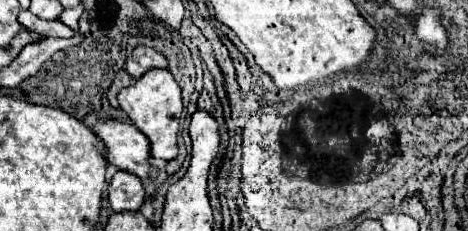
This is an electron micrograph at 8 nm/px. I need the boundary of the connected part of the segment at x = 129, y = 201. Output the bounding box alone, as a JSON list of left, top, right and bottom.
[109,171,145,211]

